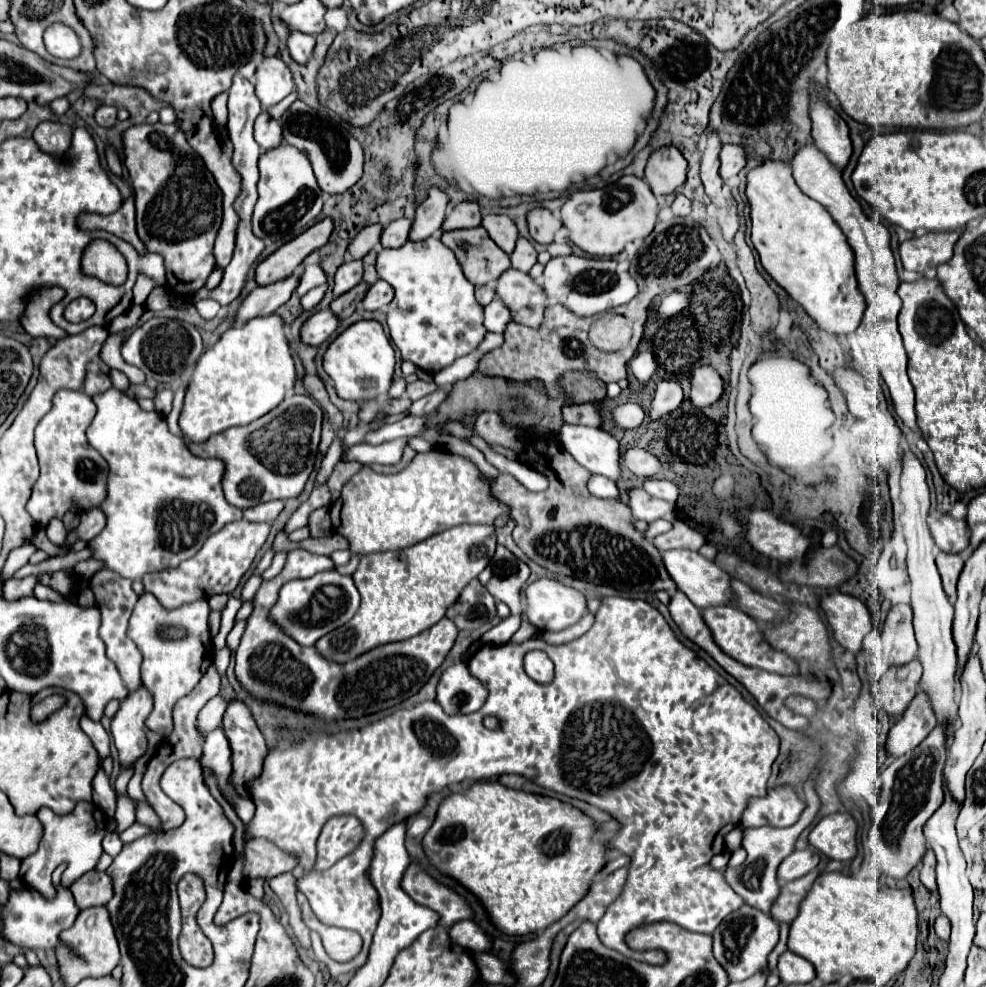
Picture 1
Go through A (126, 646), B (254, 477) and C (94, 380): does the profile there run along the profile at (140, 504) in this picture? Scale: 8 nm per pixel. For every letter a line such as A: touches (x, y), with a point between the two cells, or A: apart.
A: touches (118, 574)
B: touches (221, 477)
C: touches (101, 392)

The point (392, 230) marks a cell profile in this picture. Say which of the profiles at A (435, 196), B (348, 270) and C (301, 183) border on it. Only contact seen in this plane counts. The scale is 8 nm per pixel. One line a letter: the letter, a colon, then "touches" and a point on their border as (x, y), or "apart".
A: touches (409, 230)
B: apart
C: apart

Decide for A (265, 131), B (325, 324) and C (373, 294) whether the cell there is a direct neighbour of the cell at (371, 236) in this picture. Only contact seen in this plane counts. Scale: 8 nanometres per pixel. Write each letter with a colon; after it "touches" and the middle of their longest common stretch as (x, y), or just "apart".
A: apart
B: apart
C: apart

